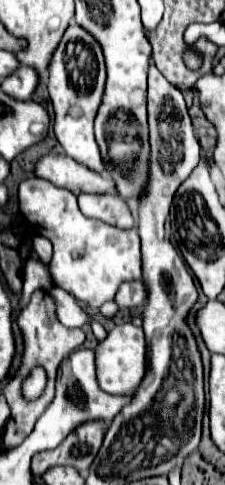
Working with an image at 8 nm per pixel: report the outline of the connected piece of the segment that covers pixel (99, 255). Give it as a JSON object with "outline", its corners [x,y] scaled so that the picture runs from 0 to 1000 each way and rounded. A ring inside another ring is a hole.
{"outline":[[[120,367],[84,379],[84,433],[102,449],[236,503],[236,536],[218,548],[236,577],[413,643],[431,643],[449,627],[502,619],[529,586],[627,573],[609,474],[538,474],[369,445],[324,396],[253,388],[182,367]]]}

